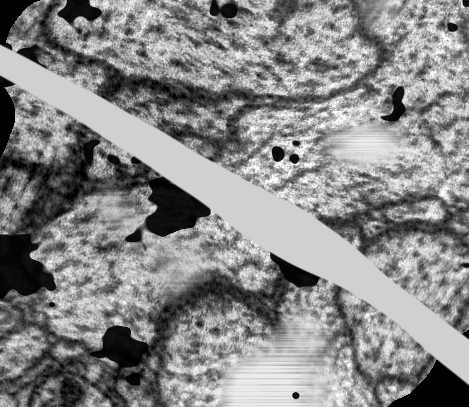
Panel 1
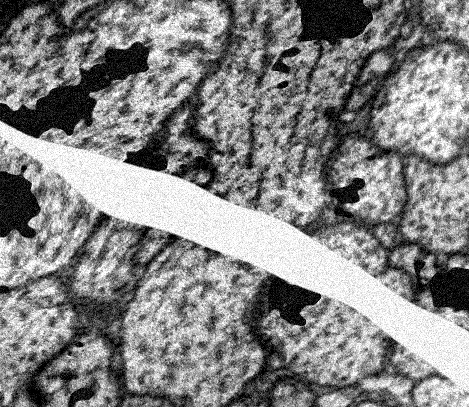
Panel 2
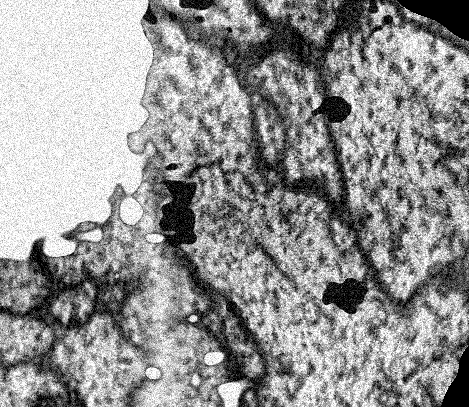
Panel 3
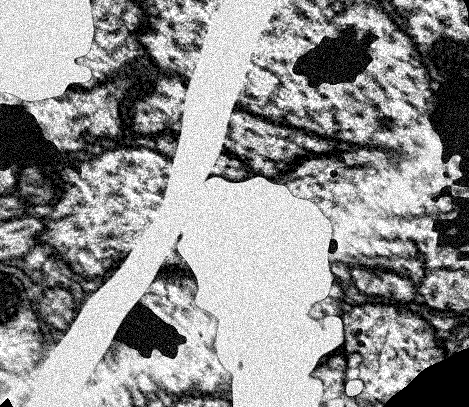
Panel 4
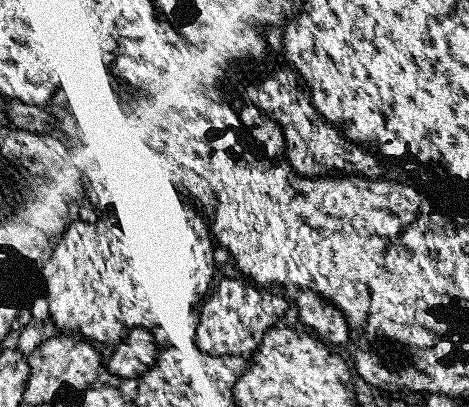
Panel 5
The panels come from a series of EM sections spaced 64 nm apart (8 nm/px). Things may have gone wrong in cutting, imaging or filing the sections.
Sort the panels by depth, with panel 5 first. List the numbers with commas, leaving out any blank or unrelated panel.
5, 4, 3, 2, 1

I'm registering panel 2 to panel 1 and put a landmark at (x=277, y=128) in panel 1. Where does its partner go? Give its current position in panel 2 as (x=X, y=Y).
(x=222, y=117)

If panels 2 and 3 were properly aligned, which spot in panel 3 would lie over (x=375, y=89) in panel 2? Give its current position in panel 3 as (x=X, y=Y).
(x=231, y=354)

